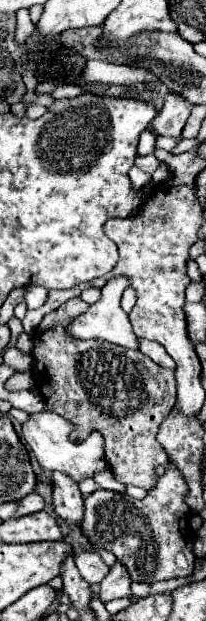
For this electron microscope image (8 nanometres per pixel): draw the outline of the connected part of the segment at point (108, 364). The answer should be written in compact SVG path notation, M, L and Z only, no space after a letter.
M71 298L65 304L61 304L57 310L49 312L41 324L37 326L33 334L33 368L31 374L35 378L35 384L45 398L45 410L57 412L59 416L75 422L73 438L82 440L82 428L95 428L105 438L105 458L109 460L109 466L115 474L115 478L121 484L133 484L141 486L145 490L153 488L155 468L165 466L169 462L165 450L155 440L159 426L163 424L165 416L169 416L177 392L175 392L175 372L169 368L161 368L151 358L143 356L139 350L121 348L117 344L105 342L105 340L75 340L65 334L65 326L81 314L81 310L87 310L89 304L81 298Z

